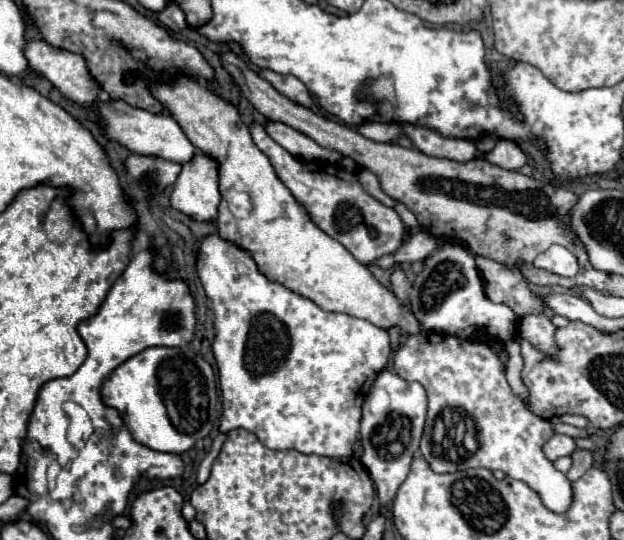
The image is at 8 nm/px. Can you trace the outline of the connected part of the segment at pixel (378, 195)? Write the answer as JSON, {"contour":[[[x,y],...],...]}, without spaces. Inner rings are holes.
{"contour":[[[360,169],[360,171],[358,171],[358,181],[362,183],[362,187],[364,187],[374,199],[378,199],[380,203],[384,203],[384,205],[388,205],[388,207],[394,207],[394,199],[388,197],[388,195],[380,189],[378,179],[374,177],[374,173],[370,173],[368,169]]]}

